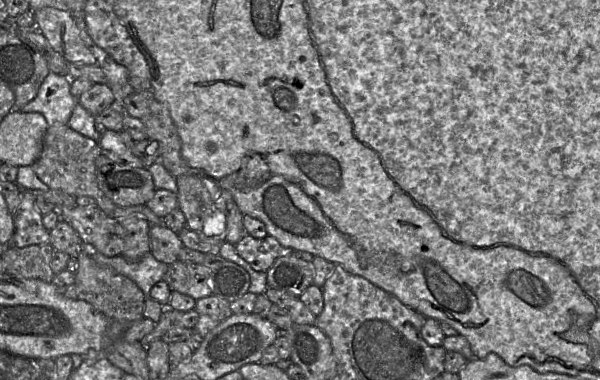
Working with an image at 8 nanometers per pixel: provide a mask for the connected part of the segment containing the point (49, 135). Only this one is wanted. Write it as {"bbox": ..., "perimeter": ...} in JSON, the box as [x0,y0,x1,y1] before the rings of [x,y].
{"bbox":[34,124,162,225],"perimeter":[[[68,124],[54,125],[47,129],[43,149],[39,159],[34,163],[34,170],[39,179],[52,190],[59,190],[74,197],[90,196],[94,198],[97,206],[108,217],[123,219],[129,216],[140,216],[151,225],[162,224],[162,219],[155,215],[146,204],[122,207],[116,205],[104,194],[96,177],[95,160],[99,155],[101,155],[101,149],[97,141],[75,131]]]}

